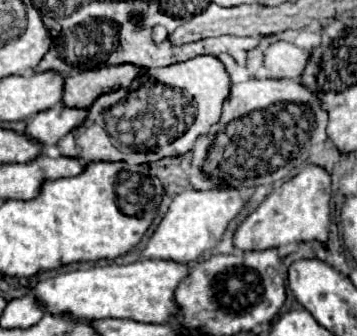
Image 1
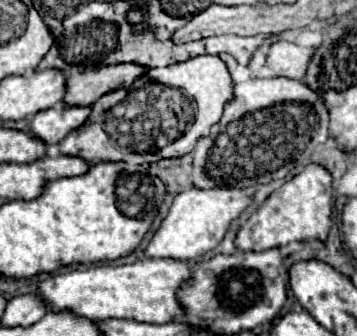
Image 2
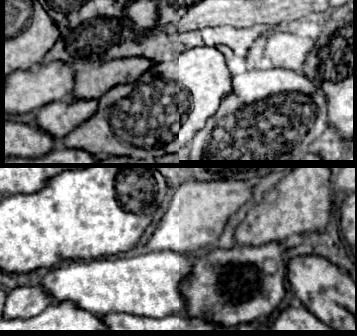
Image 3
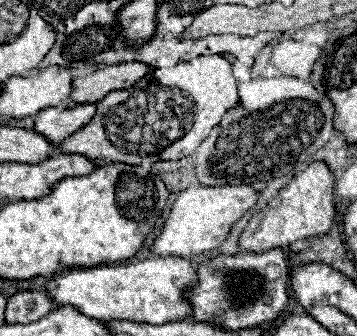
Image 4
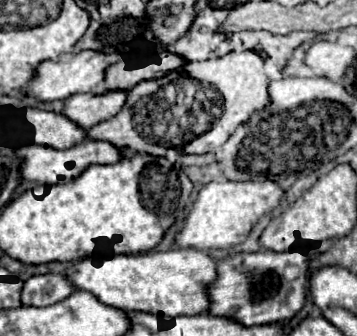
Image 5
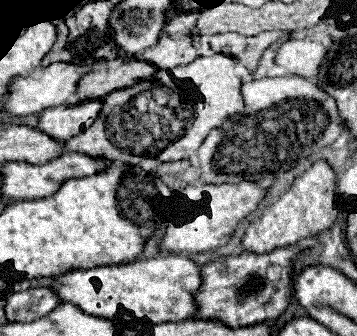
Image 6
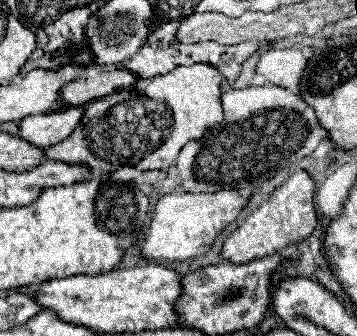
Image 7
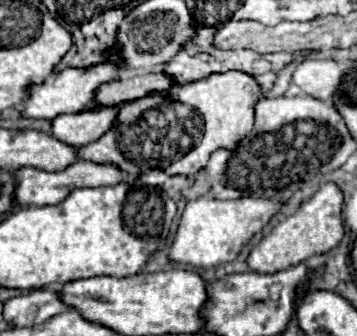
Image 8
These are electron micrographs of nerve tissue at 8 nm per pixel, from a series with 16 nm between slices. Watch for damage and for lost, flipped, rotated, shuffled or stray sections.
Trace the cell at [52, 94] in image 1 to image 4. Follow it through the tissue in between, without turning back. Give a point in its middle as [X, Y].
[21, 97]

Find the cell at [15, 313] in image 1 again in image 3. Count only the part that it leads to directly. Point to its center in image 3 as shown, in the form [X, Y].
[23, 304]

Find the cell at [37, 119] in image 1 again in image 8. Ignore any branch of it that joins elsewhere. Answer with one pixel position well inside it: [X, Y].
[73, 129]

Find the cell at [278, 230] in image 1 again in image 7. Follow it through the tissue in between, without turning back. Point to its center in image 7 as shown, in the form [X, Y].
[288, 217]

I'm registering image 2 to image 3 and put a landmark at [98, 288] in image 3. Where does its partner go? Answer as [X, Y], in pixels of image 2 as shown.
[98, 294]

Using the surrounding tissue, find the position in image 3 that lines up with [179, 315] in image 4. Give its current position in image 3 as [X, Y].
[178, 309]

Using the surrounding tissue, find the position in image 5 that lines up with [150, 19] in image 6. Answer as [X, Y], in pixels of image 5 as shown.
[184, 11]

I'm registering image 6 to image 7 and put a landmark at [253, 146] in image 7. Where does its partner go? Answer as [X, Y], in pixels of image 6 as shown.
[275, 136]

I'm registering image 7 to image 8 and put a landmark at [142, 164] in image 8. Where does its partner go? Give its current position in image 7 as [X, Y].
[113, 161]

